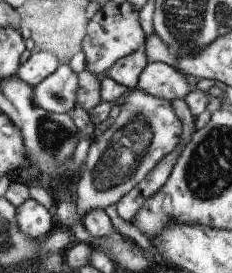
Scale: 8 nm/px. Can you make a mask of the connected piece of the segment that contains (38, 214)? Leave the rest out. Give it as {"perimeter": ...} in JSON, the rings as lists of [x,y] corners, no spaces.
{"perimeter":[[[30,197],[18,207],[17,219],[21,233],[34,240],[43,239],[55,228],[52,213]]]}

